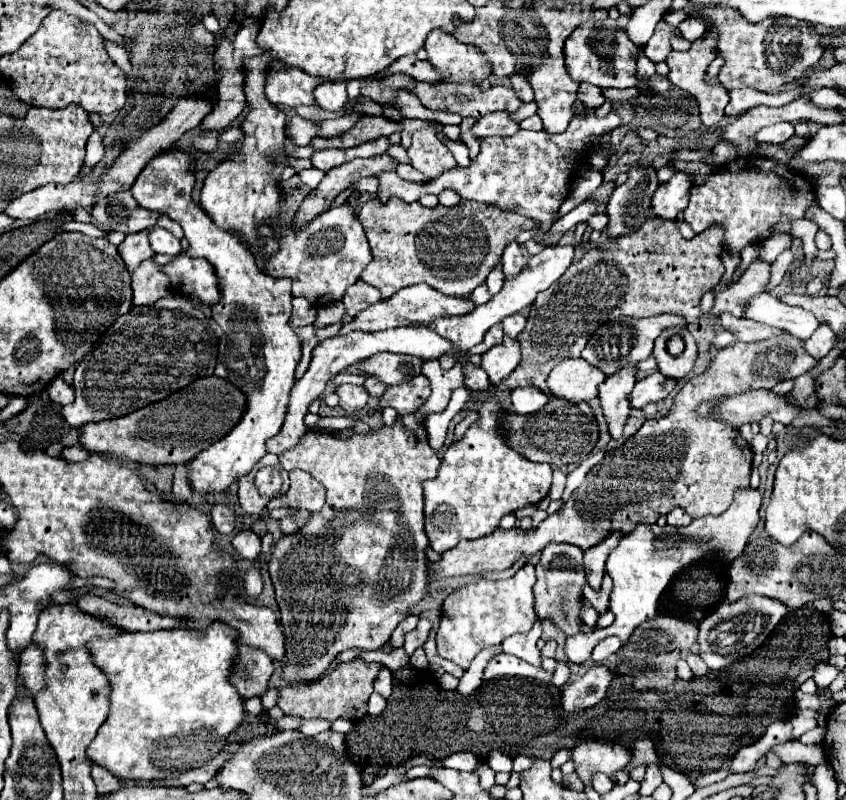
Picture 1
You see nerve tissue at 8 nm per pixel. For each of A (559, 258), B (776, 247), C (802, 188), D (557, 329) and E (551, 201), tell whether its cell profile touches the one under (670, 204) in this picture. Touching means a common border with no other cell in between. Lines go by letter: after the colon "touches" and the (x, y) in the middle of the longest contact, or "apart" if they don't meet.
A: apart
B: apart
C: touches (689, 198)
D: touches (662, 217)
E: apart

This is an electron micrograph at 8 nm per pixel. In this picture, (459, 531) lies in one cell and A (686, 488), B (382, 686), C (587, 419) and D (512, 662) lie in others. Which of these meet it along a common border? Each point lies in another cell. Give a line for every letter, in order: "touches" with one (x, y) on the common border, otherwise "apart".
A: touches (470, 539)
B: apart
C: touches (519, 451)
D: apart

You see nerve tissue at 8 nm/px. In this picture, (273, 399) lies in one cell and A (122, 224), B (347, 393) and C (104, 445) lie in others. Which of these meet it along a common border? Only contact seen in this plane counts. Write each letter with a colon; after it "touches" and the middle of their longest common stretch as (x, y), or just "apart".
A: touches (142, 205)
B: apart
C: touches (236, 421)

